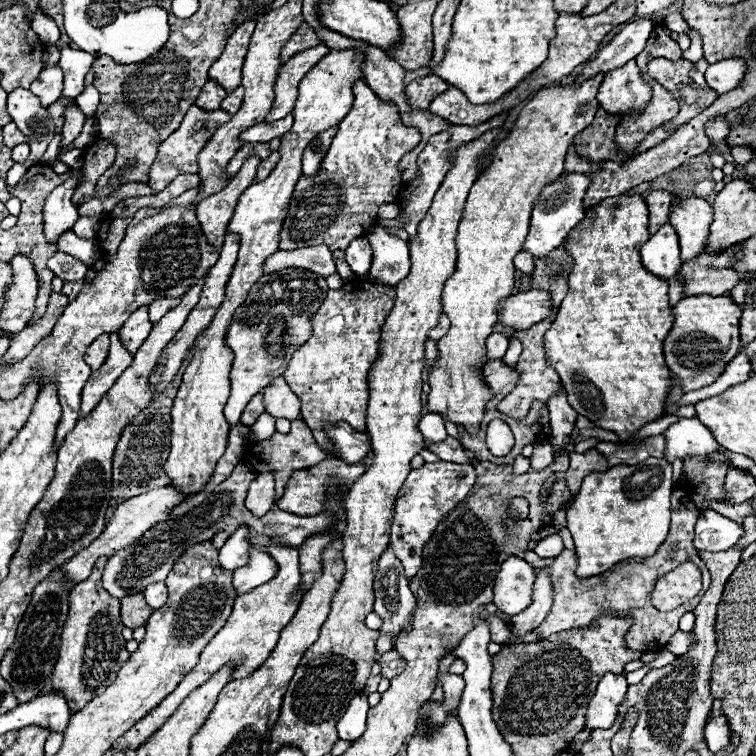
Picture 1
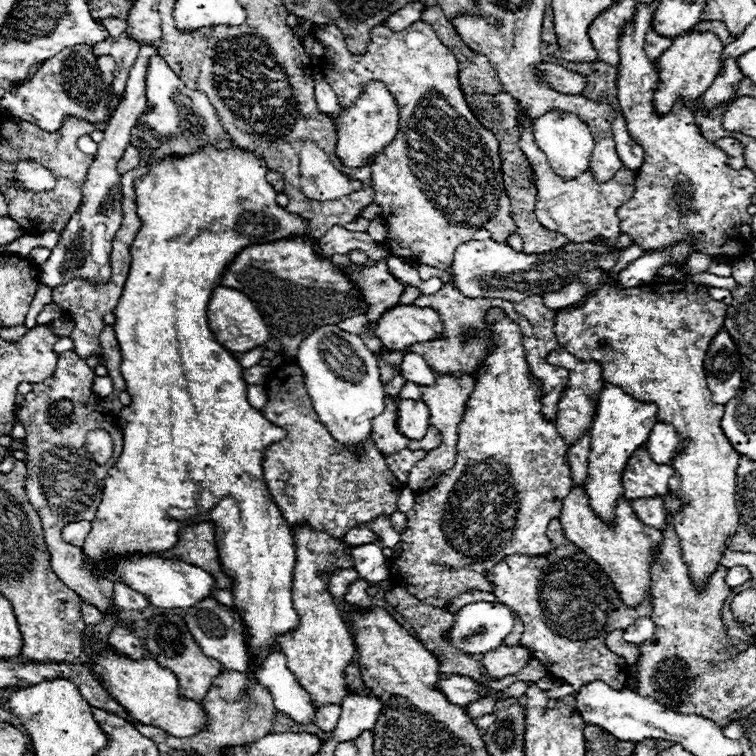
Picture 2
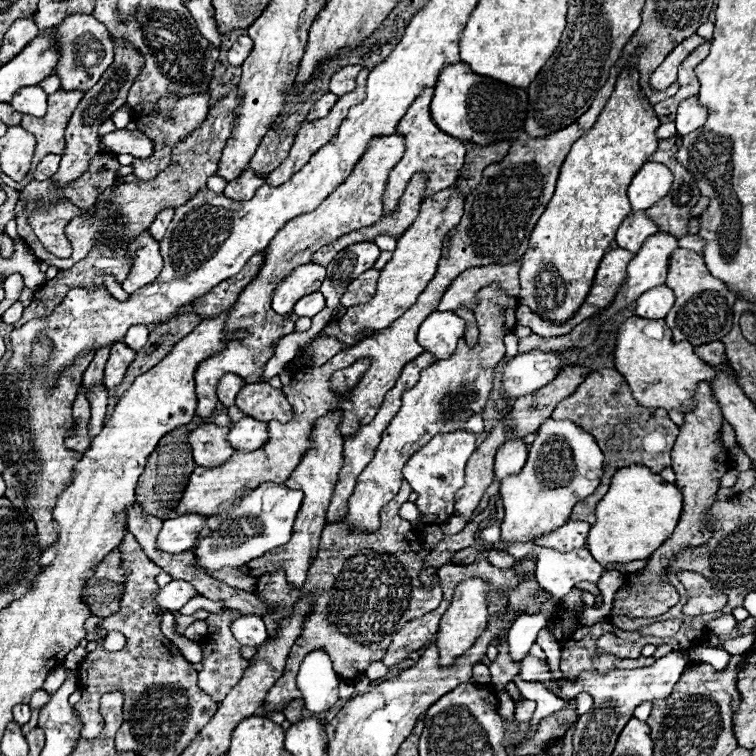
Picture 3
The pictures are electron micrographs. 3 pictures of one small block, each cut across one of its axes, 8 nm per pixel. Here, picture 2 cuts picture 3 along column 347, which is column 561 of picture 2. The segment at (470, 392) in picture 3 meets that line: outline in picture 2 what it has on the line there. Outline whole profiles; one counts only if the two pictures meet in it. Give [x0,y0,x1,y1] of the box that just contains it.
[560,486,662,608]

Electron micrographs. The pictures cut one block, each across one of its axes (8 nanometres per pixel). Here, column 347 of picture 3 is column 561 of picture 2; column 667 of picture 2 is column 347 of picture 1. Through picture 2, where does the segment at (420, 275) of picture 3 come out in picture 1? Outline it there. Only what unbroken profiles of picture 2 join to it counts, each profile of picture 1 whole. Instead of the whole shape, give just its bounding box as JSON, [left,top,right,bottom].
[284,282,396,450]

